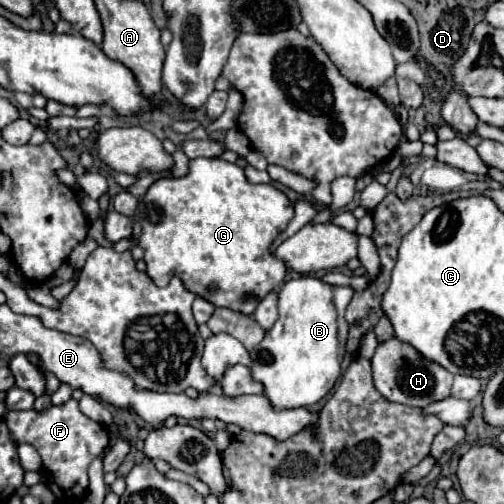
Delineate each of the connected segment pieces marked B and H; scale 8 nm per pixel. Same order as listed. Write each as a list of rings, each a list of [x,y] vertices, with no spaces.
[[[299,277],[287,281],[279,289],[279,319],[265,333],[263,341],[251,351],[251,373],[257,383],[263,385],[263,393],[269,399],[271,407],[277,411],[309,407],[323,399],[335,385],[341,375],[341,361],[345,357],[345,341],[347,341],[347,323],[345,309],[353,297],[351,287],[333,287],[317,277]]]
[[[399,339],[379,343],[371,359],[371,365],[373,365],[373,383],[379,389],[379,393],[389,401],[397,401],[411,407],[423,407],[451,397],[453,375],[441,365],[423,359],[415,349],[411,349],[411,345],[403,345]]]

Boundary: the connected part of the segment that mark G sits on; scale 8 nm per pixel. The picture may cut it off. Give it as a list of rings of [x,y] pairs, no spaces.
[[[197,157],[189,161],[189,173],[185,177],[161,177],[157,179],[139,203],[141,237],[139,245],[145,249],[147,275],[165,287],[167,281],[177,275],[187,289],[199,297],[207,297],[217,307],[231,307],[235,311],[251,315],[259,301],[283,283],[285,265],[279,265],[277,257],[269,253],[271,241],[293,219],[293,203],[289,197],[273,185],[253,185],[247,181],[245,171],[221,157]]]

